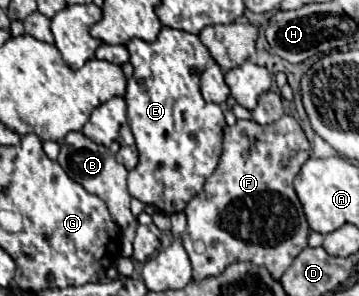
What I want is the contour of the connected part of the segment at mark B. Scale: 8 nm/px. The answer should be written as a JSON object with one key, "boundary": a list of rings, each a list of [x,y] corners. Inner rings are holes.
{"boundary":[[[71,132],[61,142],[61,150],[59,150],[57,162],[61,164],[61,168],[67,172],[67,176],[71,180],[75,180],[77,184],[81,184],[89,194],[99,196],[107,204],[113,220],[121,228],[125,228],[133,220],[133,214],[129,210],[131,196],[127,192],[127,170],[125,170],[125,166],[121,166],[115,160],[115,154],[107,146],[93,142],[91,138],[87,138],[81,132]]]}

